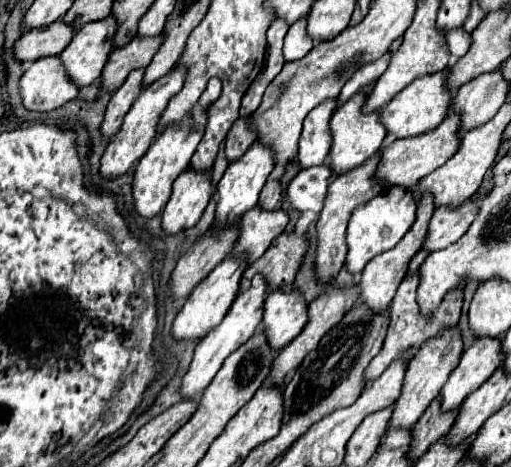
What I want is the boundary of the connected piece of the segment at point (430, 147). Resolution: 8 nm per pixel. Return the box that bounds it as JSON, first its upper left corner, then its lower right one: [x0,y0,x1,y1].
[376,113,462,187]

